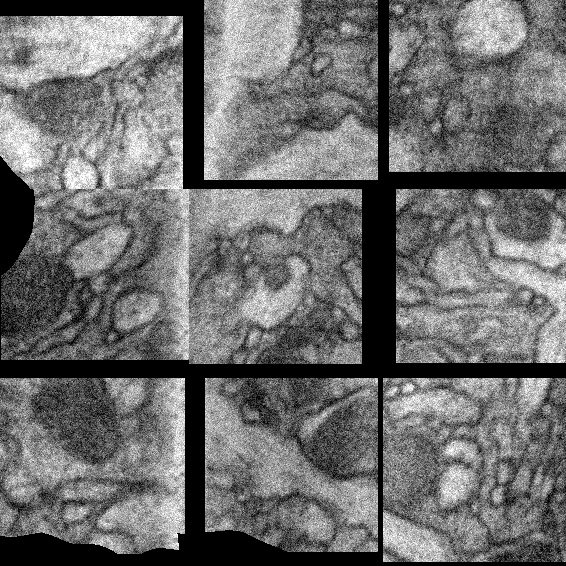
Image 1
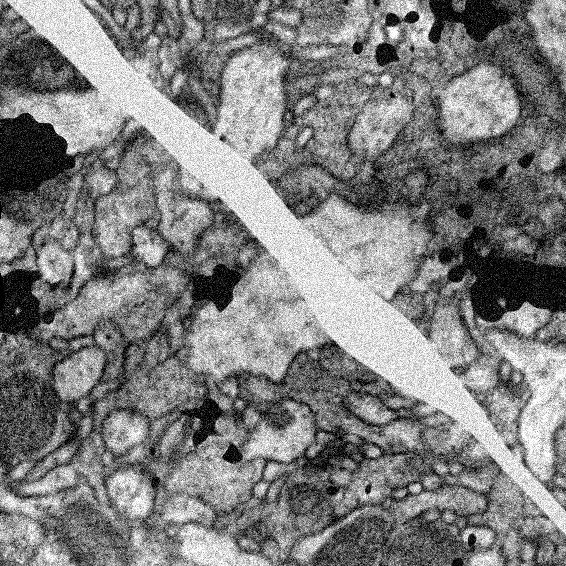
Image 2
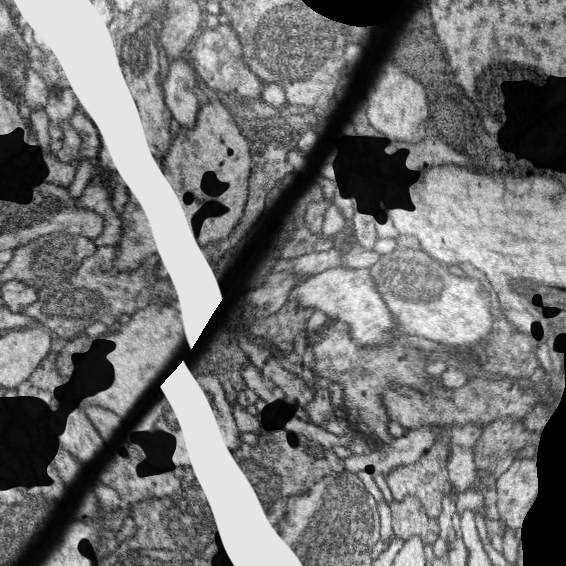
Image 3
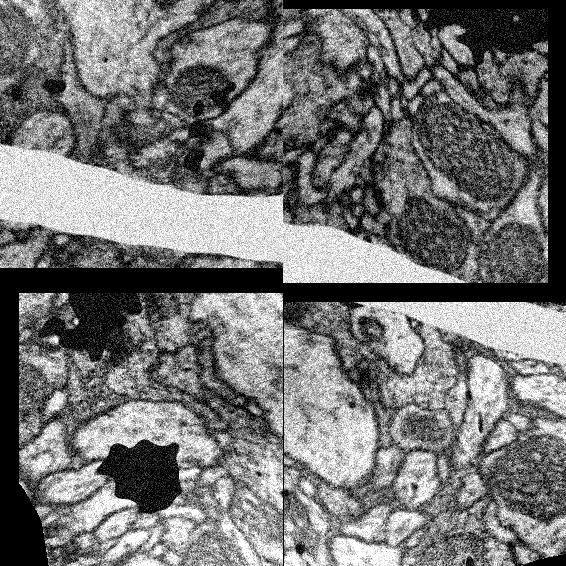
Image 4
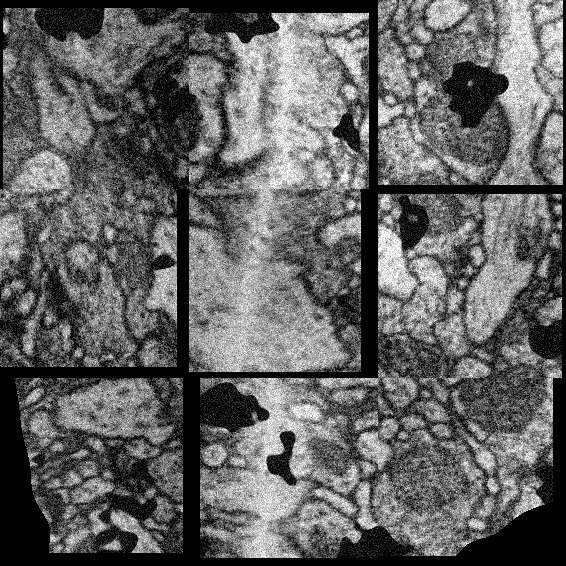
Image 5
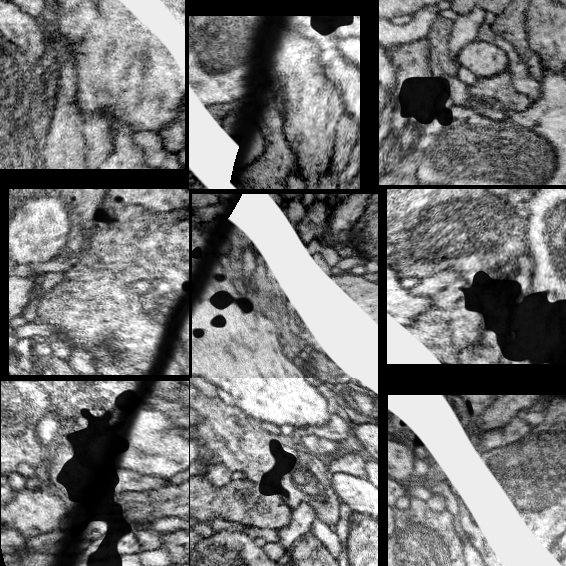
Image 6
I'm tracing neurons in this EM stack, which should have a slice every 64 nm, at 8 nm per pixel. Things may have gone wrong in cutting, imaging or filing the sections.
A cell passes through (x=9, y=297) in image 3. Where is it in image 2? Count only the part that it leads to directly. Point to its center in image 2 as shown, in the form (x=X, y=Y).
(x=56, y=266)

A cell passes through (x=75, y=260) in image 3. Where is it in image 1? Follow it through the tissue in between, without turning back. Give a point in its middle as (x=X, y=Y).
(x=148, y=125)

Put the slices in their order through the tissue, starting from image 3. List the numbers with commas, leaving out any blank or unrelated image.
3, 4, 6, 5, 1, 2

